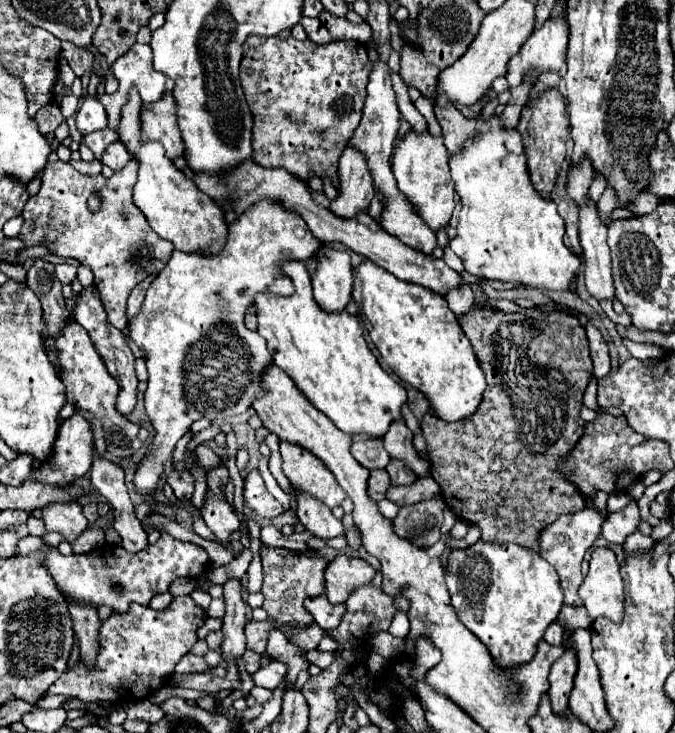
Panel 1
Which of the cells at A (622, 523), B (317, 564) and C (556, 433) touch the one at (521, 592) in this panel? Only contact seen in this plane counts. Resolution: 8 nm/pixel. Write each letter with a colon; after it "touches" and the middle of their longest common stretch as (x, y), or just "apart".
A: apart
B: apart
C: touches (511, 542)

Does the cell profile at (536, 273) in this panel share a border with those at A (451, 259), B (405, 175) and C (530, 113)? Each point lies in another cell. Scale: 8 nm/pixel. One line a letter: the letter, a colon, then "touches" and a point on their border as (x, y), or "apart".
A: touches (457, 256)
B: touches (451, 176)
C: touches (527, 168)

